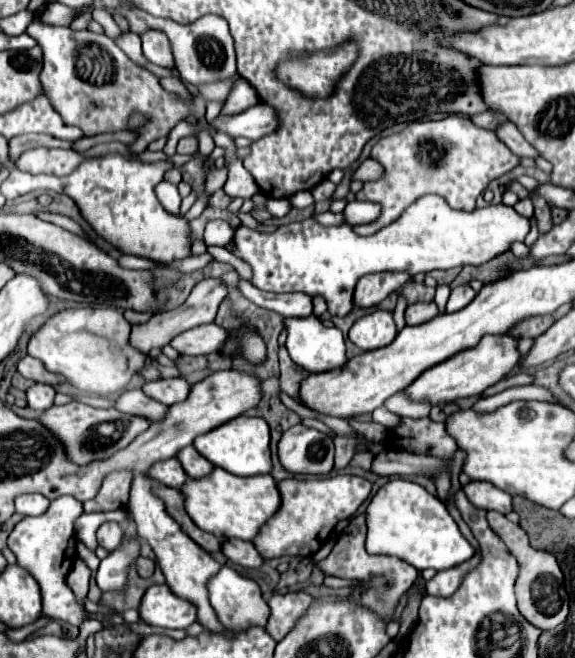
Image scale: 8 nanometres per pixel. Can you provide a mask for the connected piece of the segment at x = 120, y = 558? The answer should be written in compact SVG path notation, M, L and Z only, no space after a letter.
M138 541L123 542L116 551L100 561L96 571L96 583L102 591L122 589L126 583L128 563L135 562L140 556L141 544Z

